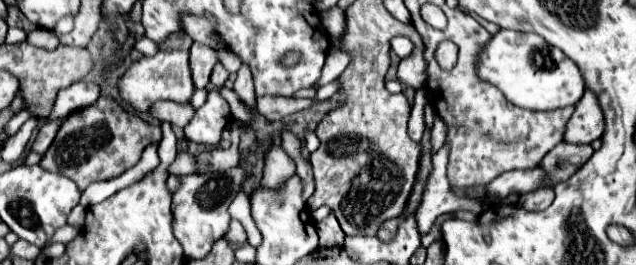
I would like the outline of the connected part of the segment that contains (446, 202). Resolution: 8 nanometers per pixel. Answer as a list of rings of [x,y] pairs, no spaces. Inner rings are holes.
[[[444,145],[436,155],[432,157],[432,175],[428,179],[426,191],[424,191],[424,201],[422,205],[428,205],[428,209],[418,209],[416,221],[420,229],[420,237],[424,237],[434,221],[444,215],[444,213],[454,213],[458,209],[470,209],[472,213],[480,213],[484,209],[482,201],[474,201],[468,197],[458,195],[452,191],[448,179],[446,179],[446,163],[448,163],[448,145]]]

